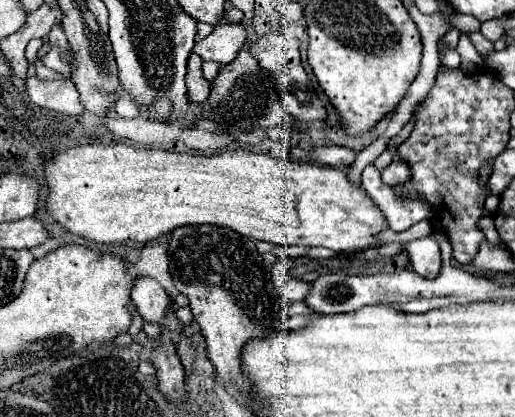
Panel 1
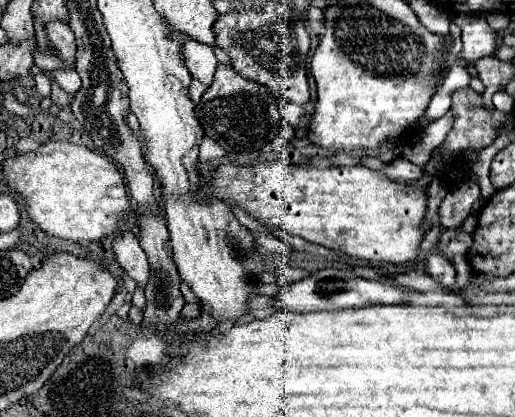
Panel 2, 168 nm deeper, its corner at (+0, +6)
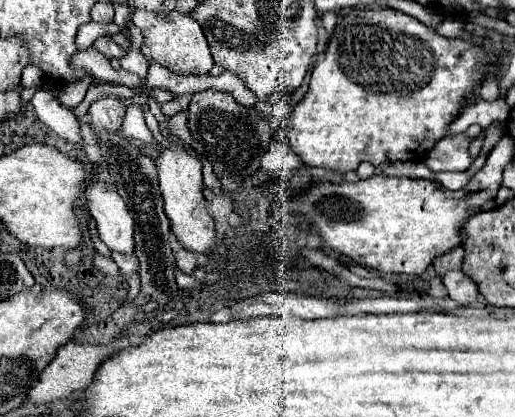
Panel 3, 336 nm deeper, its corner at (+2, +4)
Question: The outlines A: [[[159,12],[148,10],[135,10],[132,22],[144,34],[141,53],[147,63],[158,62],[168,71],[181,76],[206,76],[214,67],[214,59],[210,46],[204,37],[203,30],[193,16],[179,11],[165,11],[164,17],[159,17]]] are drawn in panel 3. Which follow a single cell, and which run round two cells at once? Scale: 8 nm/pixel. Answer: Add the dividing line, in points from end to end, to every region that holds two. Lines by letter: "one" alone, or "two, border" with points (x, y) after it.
A: one

